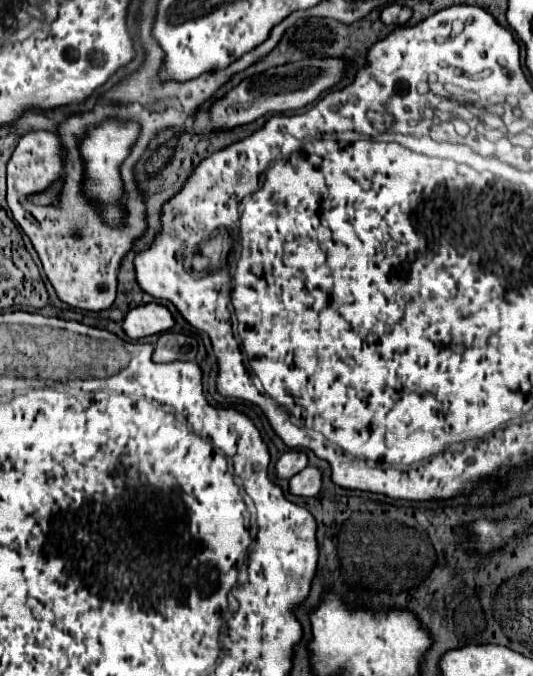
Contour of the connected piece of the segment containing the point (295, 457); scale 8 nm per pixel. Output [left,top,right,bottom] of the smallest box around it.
[276,451,308,479]

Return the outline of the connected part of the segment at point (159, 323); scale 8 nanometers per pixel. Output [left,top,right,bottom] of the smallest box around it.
[124,301,174,339]

